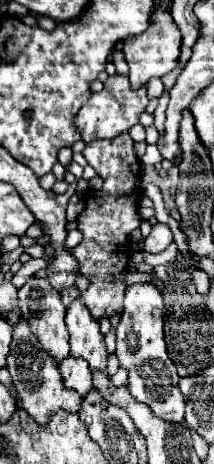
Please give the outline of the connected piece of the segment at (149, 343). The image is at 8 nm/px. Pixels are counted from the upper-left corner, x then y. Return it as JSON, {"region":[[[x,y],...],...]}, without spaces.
{"region":[[[134,283],[124,291],[124,311],[116,327],[116,355],[120,365],[130,371],[128,387],[132,397],[148,403],[150,409],[170,423],[180,423],[184,419],[184,397],[176,387],[180,377],[174,363],[168,357],[164,343],[164,295],[156,285]]]}

